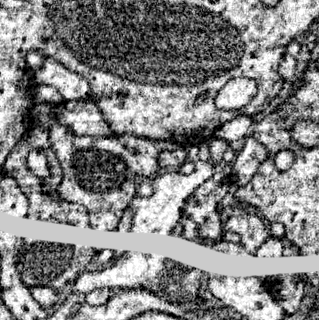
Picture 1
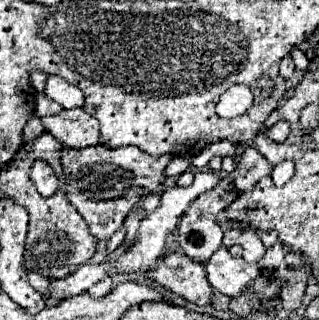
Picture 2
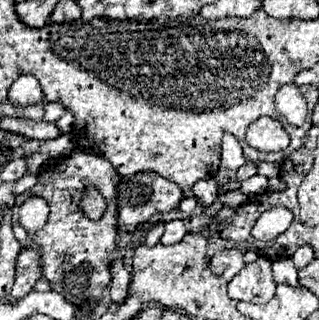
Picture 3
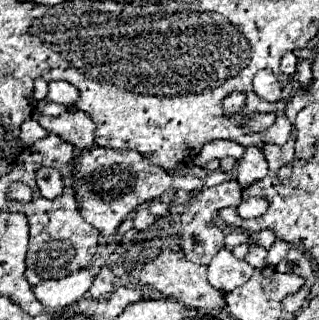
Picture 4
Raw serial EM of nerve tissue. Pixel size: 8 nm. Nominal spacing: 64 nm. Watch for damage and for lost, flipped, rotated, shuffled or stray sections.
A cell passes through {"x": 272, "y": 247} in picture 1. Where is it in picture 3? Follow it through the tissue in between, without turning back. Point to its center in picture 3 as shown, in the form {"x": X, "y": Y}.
{"x": 303, "y": 257}

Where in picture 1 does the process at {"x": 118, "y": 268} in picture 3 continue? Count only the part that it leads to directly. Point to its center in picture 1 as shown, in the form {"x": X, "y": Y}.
{"x": 95, "y": 298}

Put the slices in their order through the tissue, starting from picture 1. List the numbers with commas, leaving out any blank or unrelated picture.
1, 2, 4, 3

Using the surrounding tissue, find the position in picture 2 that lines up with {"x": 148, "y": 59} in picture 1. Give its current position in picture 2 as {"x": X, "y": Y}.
{"x": 147, "y": 71}

